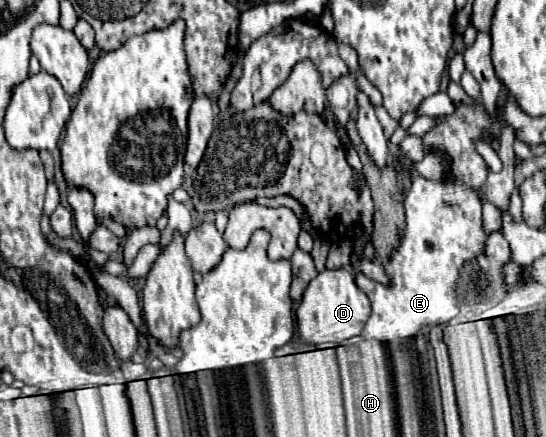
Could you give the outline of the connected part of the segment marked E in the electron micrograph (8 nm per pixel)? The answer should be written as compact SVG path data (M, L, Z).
M423 176L413 180L405 198L407 226L395 256L387 264L393 288L369 280L365 274L355 276L355 284L367 294L373 314L365 324L365 340L389 342L393 338L413 338L421 326L443 324L457 316L455 282L463 264L483 252L485 232L481 222L479 194L459 184L433 182Z

